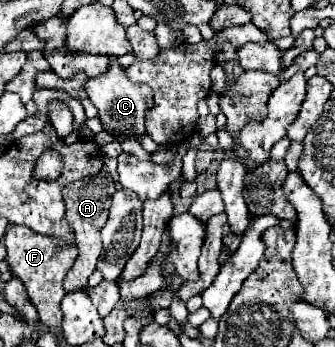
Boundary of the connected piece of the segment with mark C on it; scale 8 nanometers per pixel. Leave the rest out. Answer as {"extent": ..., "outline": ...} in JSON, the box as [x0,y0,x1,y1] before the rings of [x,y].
{"extent":[86,57,152,141],"outline":[[[112,57],[108,73],[88,79],[86,93],[88,93],[90,101],[98,107],[98,111],[100,111],[98,117],[100,117],[106,133],[114,135],[118,141],[124,141],[124,139],[140,141],[146,135],[144,123],[146,123],[146,111],[152,107],[152,89],[148,85],[132,83],[126,77],[124,69],[118,65],[116,57]]]}

